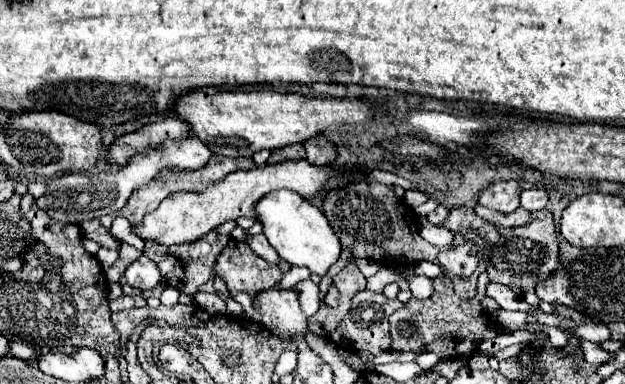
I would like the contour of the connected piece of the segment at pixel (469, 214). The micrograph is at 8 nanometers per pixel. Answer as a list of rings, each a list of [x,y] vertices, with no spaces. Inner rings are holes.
[[[454,208],[448,216],[448,222],[444,222],[442,226],[446,226],[452,232],[470,232],[470,230],[480,232],[480,236],[486,240],[486,246],[482,252],[488,264],[486,272],[488,272],[490,282],[500,282],[508,286],[510,290],[514,290],[516,296],[534,292],[538,282],[548,278],[560,264],[554,218],[552,218],[552,212],[546,208],[532,212],[532,220],[522,228],[500,228],[500,226],[480,220],[472,208]]]

